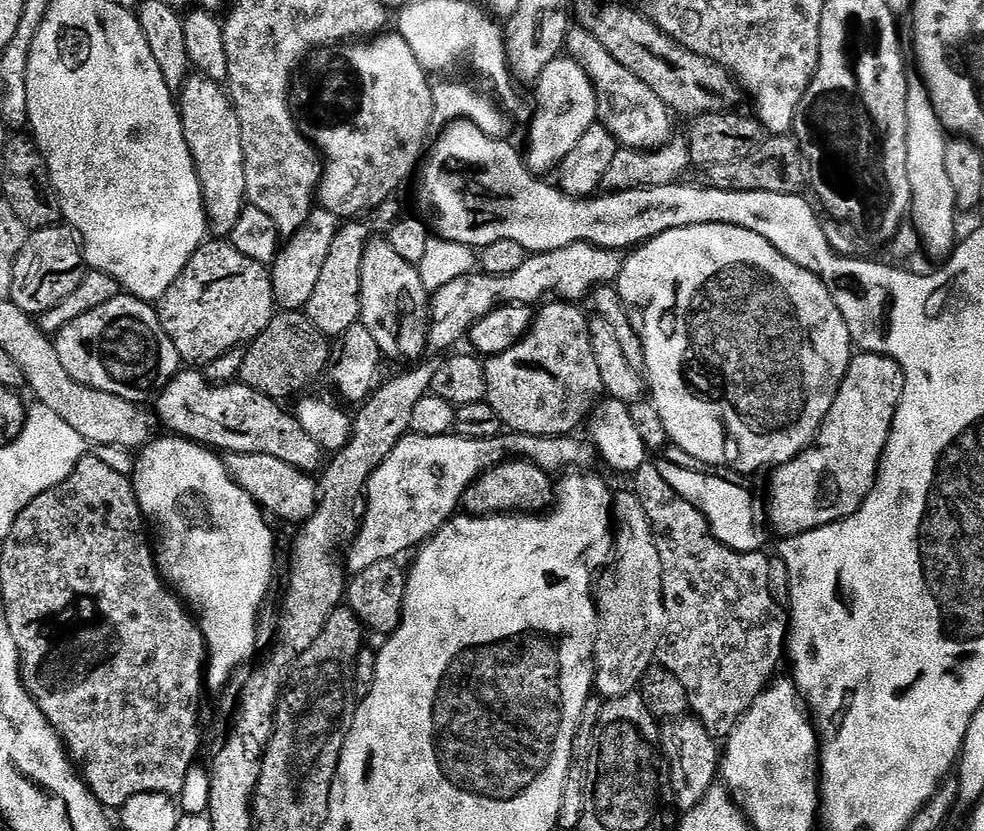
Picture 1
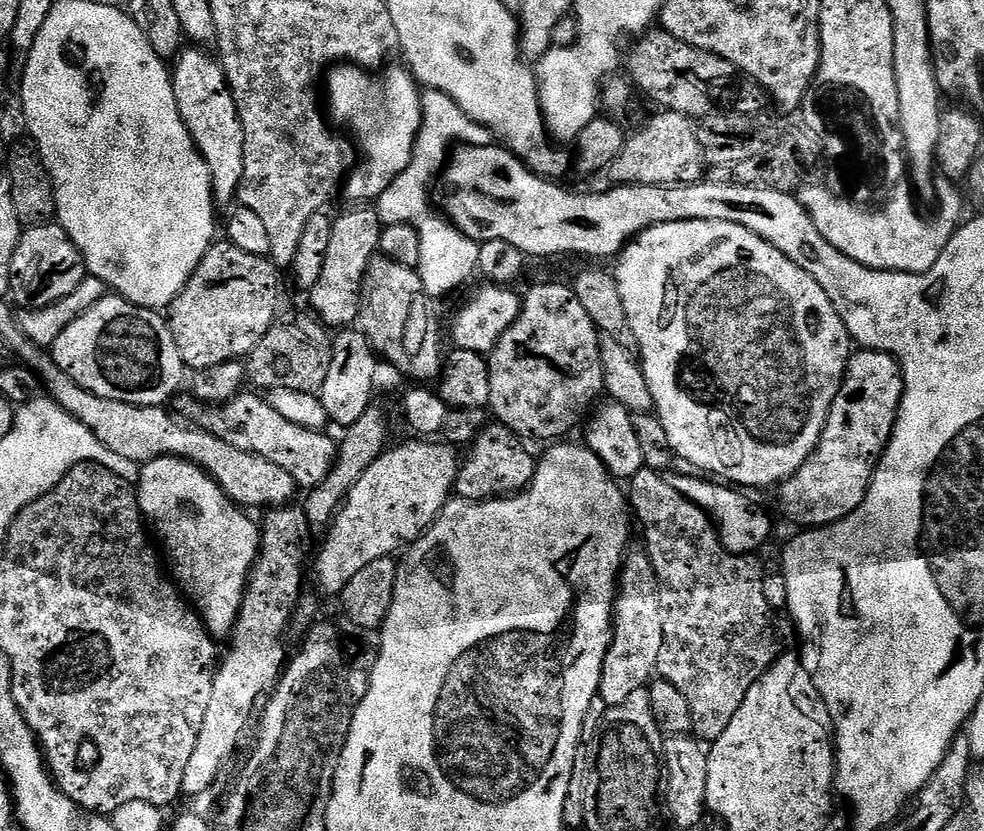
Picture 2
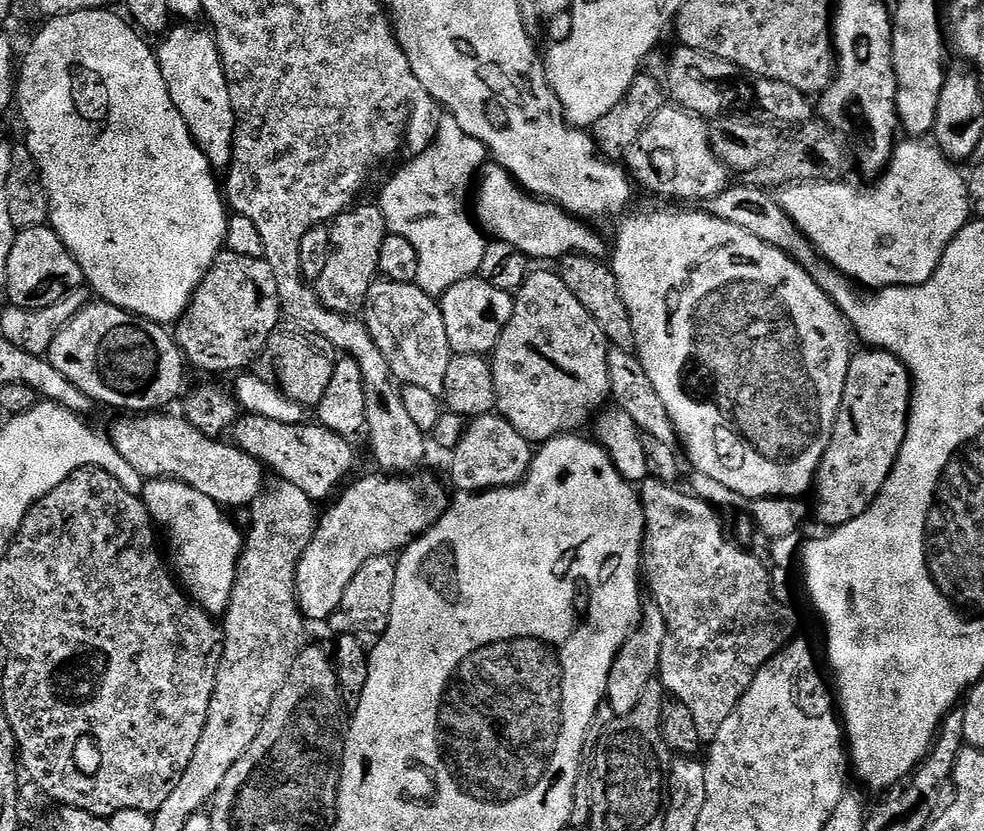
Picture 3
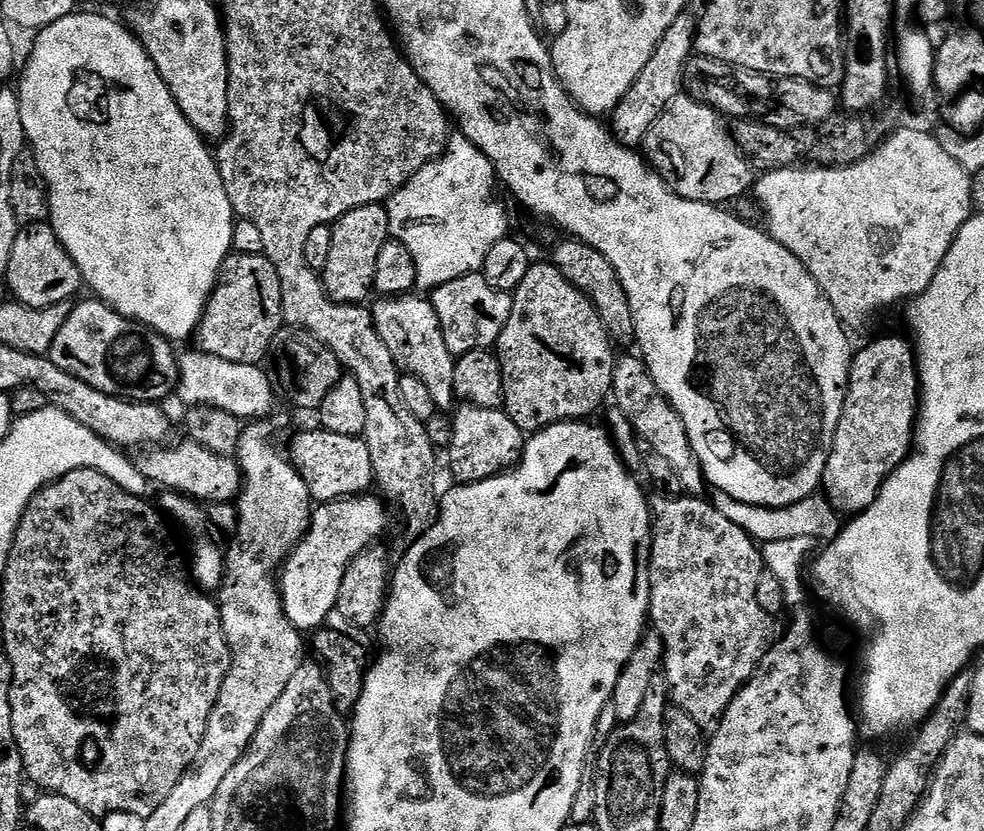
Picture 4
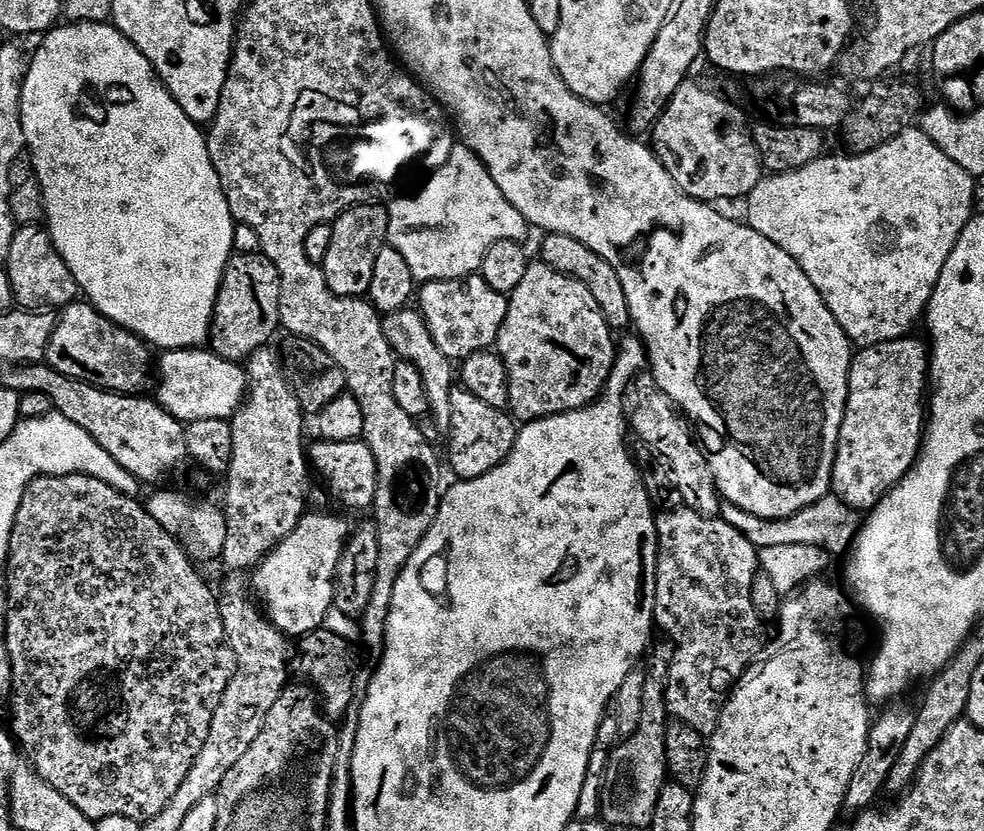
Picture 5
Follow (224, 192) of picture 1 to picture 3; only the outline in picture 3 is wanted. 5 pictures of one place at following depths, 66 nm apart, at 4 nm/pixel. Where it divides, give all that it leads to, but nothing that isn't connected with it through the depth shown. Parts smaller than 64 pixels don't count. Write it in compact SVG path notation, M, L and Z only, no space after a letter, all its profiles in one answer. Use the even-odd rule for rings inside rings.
M180 22L169 27L160 40L161 44L155 45L156 61L160 63L162 78L166 78L166 90L170 90L170 98L178 114L182 114L194 142L202 150L202 154L213 169L227 170L232 166L232 152L236 148L236 115L234 106L230 102L230 90L215 35L207 27L204 29L195 28L196 26L192 22Z

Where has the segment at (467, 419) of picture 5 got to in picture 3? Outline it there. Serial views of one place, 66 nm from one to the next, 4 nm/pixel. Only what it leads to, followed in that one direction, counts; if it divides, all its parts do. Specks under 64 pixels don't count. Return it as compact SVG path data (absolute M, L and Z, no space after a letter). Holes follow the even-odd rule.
M499 414L475 417L450 452L453 489L456 492L491 492L493 488L519 484L530 470L533 455L533 445Z

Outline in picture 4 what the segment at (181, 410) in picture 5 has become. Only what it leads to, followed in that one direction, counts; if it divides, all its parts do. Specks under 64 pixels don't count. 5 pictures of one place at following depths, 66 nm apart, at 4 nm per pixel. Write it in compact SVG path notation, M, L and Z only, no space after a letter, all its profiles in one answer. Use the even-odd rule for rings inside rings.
M199 350L182 352L177 364L179 366L179 378L177 380L176 396L179 397L187 407L210 407L218 408L223 412L234 414L241 420L261 420L269 417L274 406L274 390L271 375L264 372L261 365L226 362L225 359L215 358L214 355L206 355Z

